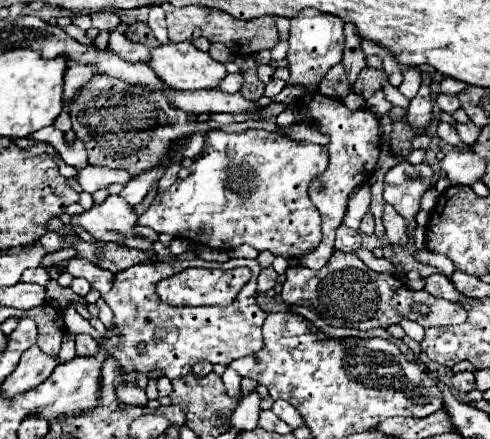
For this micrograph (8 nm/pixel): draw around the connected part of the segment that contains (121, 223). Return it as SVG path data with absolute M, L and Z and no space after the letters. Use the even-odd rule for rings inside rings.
M119 195L107 197L103 203L93 205L91 209L77 213L71 217L71 225L83 227L97 241L115 241L133 249L151 249L143 237L137 237L131 229L137 223L137 215L133 207L125 205ZM121 231L121 233L113 233Z

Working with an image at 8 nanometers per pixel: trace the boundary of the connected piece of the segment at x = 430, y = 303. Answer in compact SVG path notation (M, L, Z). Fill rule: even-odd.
M335 251L331 255L331 259L327 261L327 265L319 271L311 271L307 267L289 267L285 271L285 283L283 283L283 301L287 305L301 305L307 307L309 311L313 311L317 317L321 317L327 325L331 327L351 327L351 329L359 329L359 331L369 331L373 327L389 327L393 323L399 321L399 317L407 317L417 321L421 327L439 327L439 325L459 325L467 319L467 313L461 305L445 301L445 299L437 299L425 291L411 291L407 289L395 275L381 275L371 271L355 253L341 253ZM413 303L419 305L427 305L429 313L421 315L419 311L415 313Z

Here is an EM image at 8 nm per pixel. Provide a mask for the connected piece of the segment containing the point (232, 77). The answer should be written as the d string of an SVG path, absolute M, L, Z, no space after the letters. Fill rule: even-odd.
M227 73L221 83L219 83L219 89L223 89L225 93L235 93L239 91L243 85L243 77L239 73Z

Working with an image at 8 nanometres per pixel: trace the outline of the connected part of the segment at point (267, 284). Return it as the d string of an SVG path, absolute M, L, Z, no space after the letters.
M265 267L265 269L261 269L259 279L257 279L257 291L265 293L265 291L273 289L275 283L277 283L277 273L275 273L275 269L273 269L273 267Z

